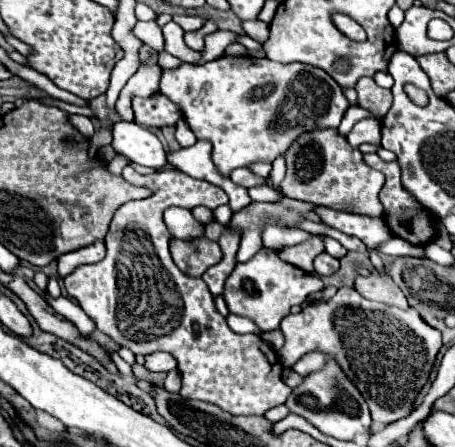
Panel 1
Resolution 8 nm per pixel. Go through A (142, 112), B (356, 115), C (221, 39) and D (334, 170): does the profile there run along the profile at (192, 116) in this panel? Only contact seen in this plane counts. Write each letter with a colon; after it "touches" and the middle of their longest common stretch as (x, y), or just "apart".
A: touches (172, 102)
B: touches (343, 116)
C: touches (210, 60)
D: touches (308, 130)

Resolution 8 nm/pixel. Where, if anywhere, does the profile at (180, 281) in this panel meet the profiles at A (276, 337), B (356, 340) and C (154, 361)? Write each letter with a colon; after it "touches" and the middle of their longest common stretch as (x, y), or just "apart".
A: touches (267, 344)
B: touches (279, 360)
C: touches (167, 353)

